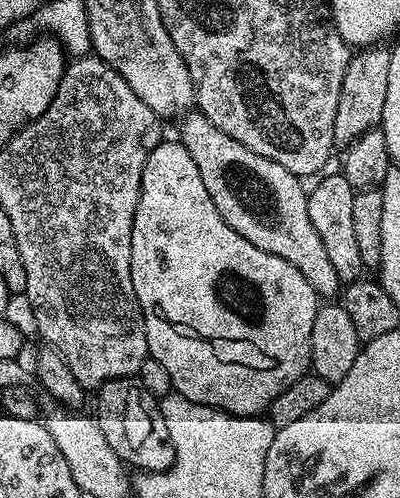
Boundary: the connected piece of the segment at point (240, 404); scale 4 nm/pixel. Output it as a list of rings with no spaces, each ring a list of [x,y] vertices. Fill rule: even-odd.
[[[163,141],[152,149],[146,174],[142,180],[140,201],[136,205],[136,217],[132,221],[132,257],[130,258],[130,280],[132,289],[138,298],[138,304],[144,317],[144,329],[148,341],[149,358],[160,361],[164,365],[168,377],[172,377],[172,388],[177,394],[188,397],[188,401],[196,401],[205,407],[213,407],[216,411],[226,411],[229,415],[258,417],[263,414],[296,381],[301,375],[311,370],[310,338],[312,337],[312,321],[316,321],[316,313],[320,306],[320,296],[312,289],[312,285],[296,269],[296,265],[288,265],[284,257],[276,253],[268,253],[264,249],[256,249],[252,241],[240,237],[224,217],[220,217],[220,209],[212,205],[212,197],[208,197],[208,189],[204,189],[204,180],[200,177],[200,169],[196,169],[196,161],[184,149],[181,141]]]

